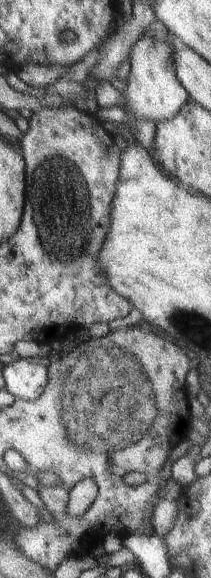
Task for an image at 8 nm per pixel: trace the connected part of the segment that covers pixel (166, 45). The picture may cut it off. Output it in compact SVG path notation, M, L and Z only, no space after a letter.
M158 22L151 25L141 34L138 41L134 42L129 60L131 68L126 79L124 95L133 118L150 119L156 123L174 117L190 97L176 77L175 47L169 31Z

